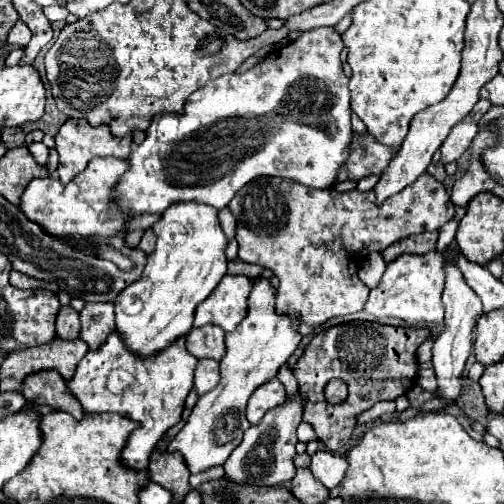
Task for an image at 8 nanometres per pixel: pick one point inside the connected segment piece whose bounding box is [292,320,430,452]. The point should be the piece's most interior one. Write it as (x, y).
(373, 359)

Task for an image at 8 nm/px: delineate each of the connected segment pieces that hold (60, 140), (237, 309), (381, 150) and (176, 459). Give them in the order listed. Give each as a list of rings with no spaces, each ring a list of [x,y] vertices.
[[[84,118],[80,120],[66,120],[60,126],[60,132],[56,134],[56,150],[60,154],[60,164],[58,164],[58,176],[60,182],[68,184],[78,172],[82,172],[86,168],[86,162],[92,156],[114,156],[114,158],[128,158],[130,156],[130,148],[132,148],[132,136],[124,136],[124,138],[116,138],[112,136],[112,132],[108,130],[108,126],[90,126]]]
[[[226,274],[216,290],[200,306],[196,306],[194,326],[200,328],[206,324],[214,324],[224,332],[232,332],[246,316],[246,300],[250,290],[250,278]]]
[[[352,134],[352,142],[348,144],[348,160],[340,166],[340,174],[336,182],[344,180],[362,180],[366,176],[380,176],[390,160],[398,154],[400,146],[384,146],[372,138],[372,134]]]
[[[154,448],[150,454],[148,470],[150,470],[150,478],[156,484],[174,492],[174,502],[182,502],[182,498],[190,490],[190,486],[188,486],[190,470],[188,470],[188,466],[184,466],[182,454],[160,452],[158,448]]]

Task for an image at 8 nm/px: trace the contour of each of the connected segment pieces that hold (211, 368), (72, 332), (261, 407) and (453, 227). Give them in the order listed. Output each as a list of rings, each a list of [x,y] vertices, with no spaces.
[[[198,360],[196,372],[194,372],[194,390],[198,396],[210,392],[220,380],[218,362],[214,360]]]
[[[62,306],[58,316],[56,316],[56,334],[60,338],[78,338],[80,334],[80,320],[78,320],[78,312],[70,306]]]
[[[274,378],[272,382],[266,382],[248,400],[248,408],[246,408],[248,422],[258,424],[268,410],[280,406],[284,400],[286,400],[286,392],[284,392],[282,382],[278,378]]]
[[[451,220],[439,229],[439,236],[436,243],[436,250],[443,252],[446,246],[451,245],[456,236],[459,221]]]

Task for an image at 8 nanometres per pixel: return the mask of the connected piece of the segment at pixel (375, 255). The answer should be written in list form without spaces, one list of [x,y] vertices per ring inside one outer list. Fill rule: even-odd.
[[[372,252],[368,258],[362,260],[362,264],[358,268],[358,276],[368,288],[376,288],[384,276],[384,268],[386,268],[386,264],[384,264],[380,252]]]

